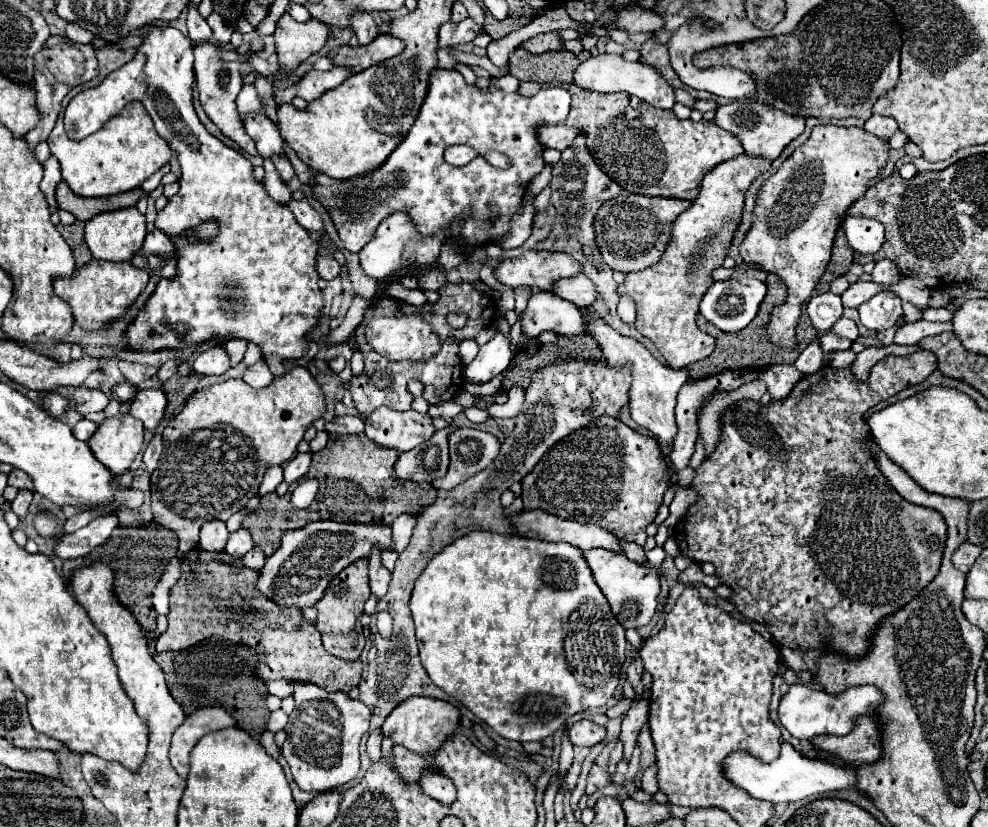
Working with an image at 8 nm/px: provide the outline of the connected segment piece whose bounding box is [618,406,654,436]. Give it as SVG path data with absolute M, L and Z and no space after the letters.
M624 406L624 408L620 410L620 414L618 414L618 420L620 420L620 422L624 422L626 426L630 426L630 428L632 428L632 430L636 430L636 432L642 432L642 434L646 434L646 436L654 436L652 432L648 432L648 430L646 430L646 428L642 428L642 426L638 426L638 424L636 424L636 422L630 418L628 406Z

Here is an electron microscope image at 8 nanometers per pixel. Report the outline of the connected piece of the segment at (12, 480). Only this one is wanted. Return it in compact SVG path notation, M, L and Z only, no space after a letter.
M16 468L8 474L8 484L14 486L14 488L28 488L28 490L34 490L32 480L28 478L28 474L24 474L22 470L16 470Z

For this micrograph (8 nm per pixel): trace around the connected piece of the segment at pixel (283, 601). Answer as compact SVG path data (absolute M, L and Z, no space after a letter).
M320 520L320 522L308 522L306 526L298 530L286 530L282 534L280 546L276 552L266 560L266 566L262 568L262 578L258 580L258 590L262 590L264 596L272 598L274 602L280 602L280 606L300 606L308 608L316 604L332 578L344 570L344 566L350 566L352 562L360 558L368 558L372 548L394 550L392 540L392 528L382 524L340 524L334 520Z

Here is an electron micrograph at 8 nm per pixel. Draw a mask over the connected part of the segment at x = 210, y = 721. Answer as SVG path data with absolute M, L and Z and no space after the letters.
M198 708L186 720L176 728L172 734L172 748L170 748L170 762L174 770L186 778L188 776L188 756L194 744L206 734L214 732L218 728L228 728L234 726L236 720L224 710L224 708Z

